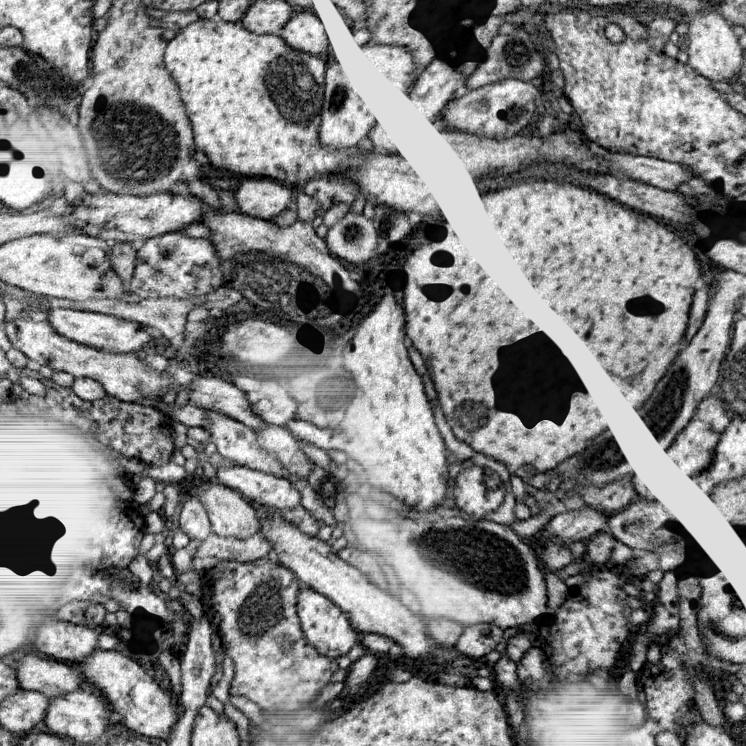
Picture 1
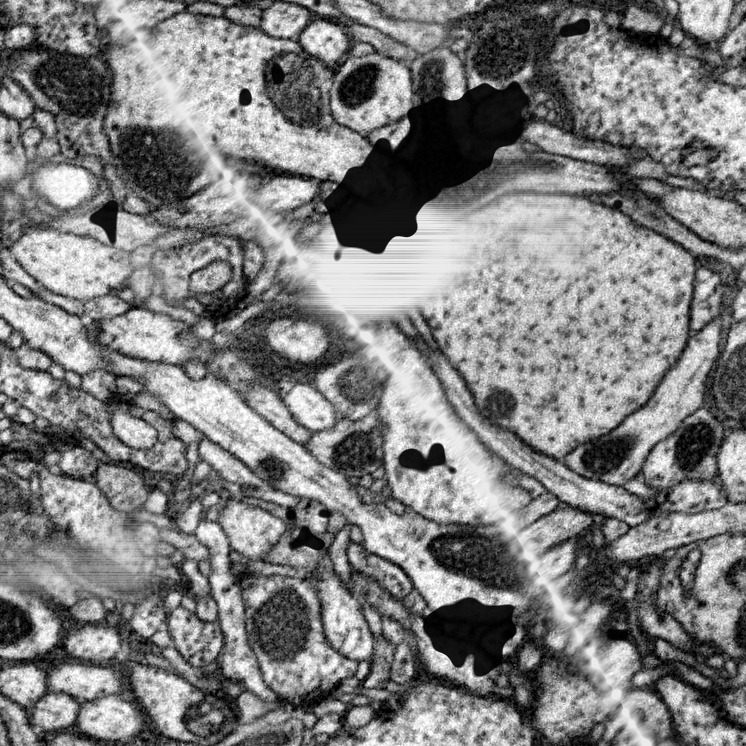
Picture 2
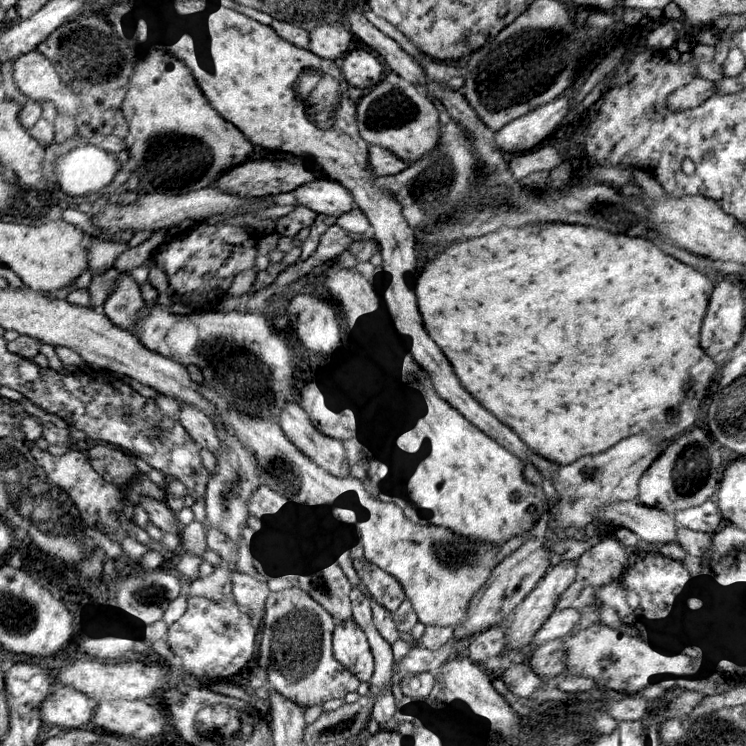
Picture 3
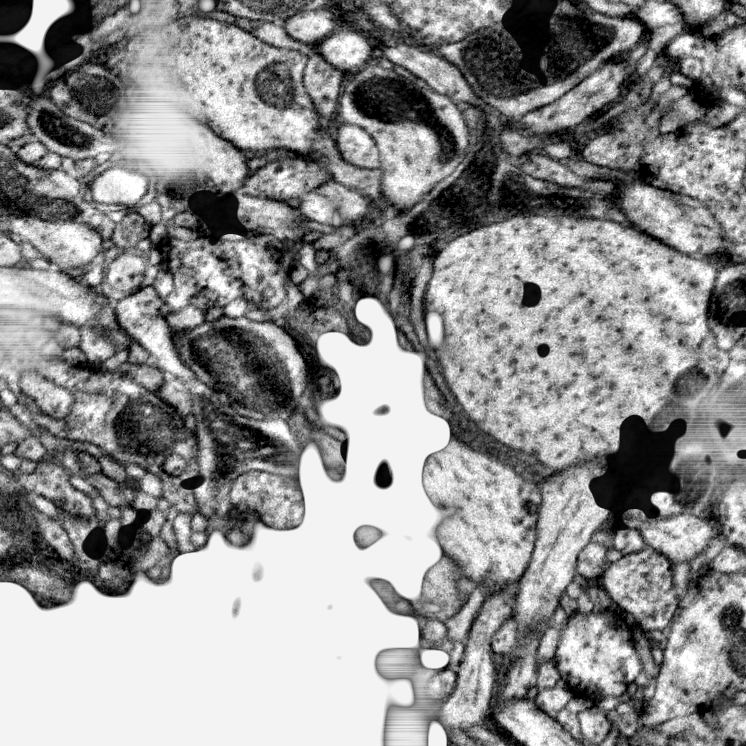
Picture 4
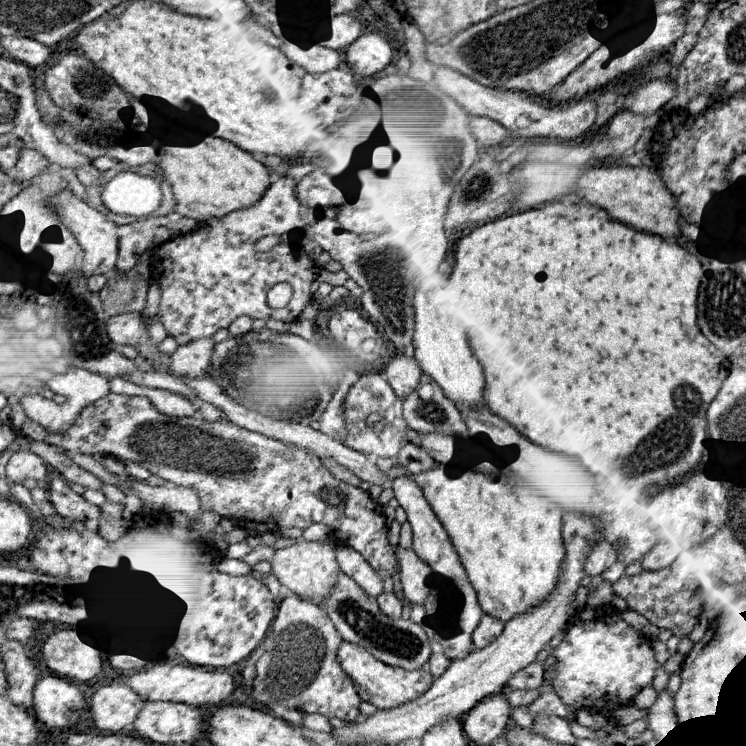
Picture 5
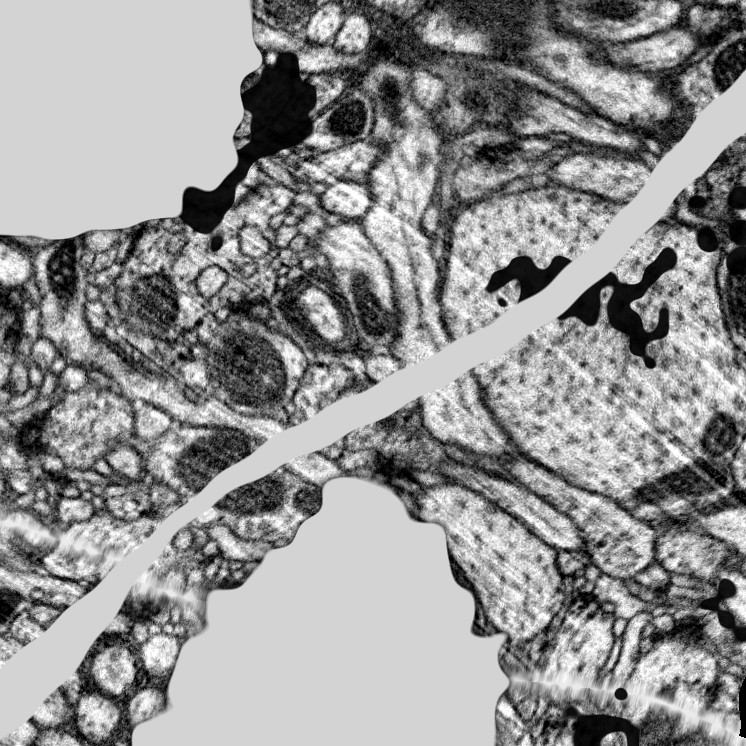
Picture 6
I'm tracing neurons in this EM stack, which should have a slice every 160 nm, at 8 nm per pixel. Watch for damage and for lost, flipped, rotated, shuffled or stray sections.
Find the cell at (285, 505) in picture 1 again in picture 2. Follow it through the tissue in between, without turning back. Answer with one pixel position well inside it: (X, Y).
(227, 466)

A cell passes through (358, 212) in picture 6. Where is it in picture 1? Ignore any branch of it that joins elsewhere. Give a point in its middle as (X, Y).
(260, 198)

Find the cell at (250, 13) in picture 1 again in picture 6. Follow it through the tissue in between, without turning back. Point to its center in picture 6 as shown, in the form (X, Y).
(325, 27)

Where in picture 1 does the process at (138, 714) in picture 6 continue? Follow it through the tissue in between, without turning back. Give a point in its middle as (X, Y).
(21, 712)

